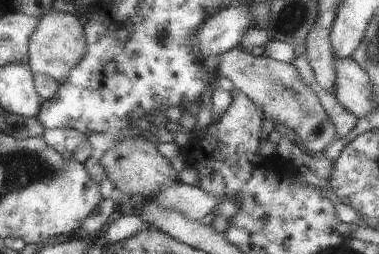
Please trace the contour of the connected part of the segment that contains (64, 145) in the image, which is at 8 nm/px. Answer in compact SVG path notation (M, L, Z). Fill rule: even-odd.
M47 128L42 139L62 157L79 164L85 164L85 161L94 155L88 137L75 129Z

